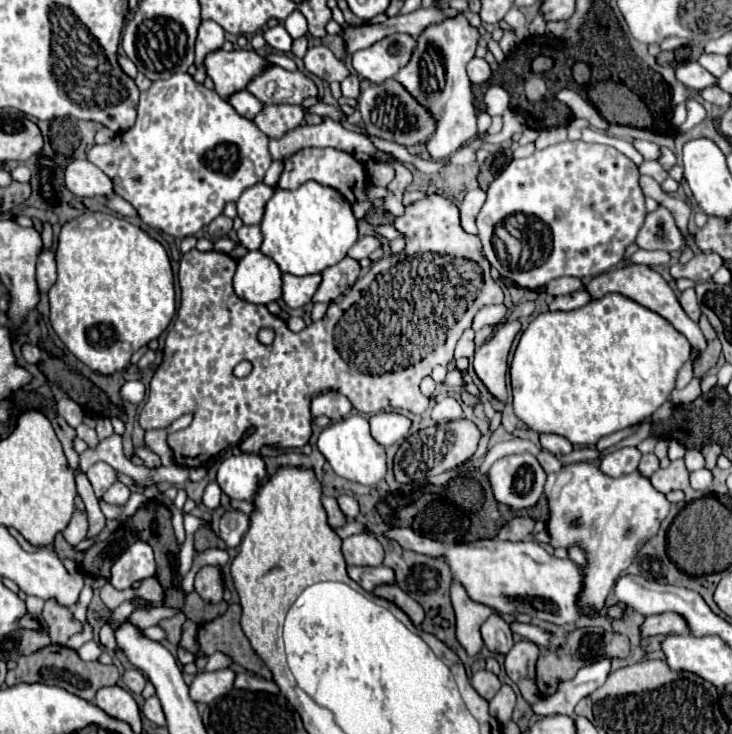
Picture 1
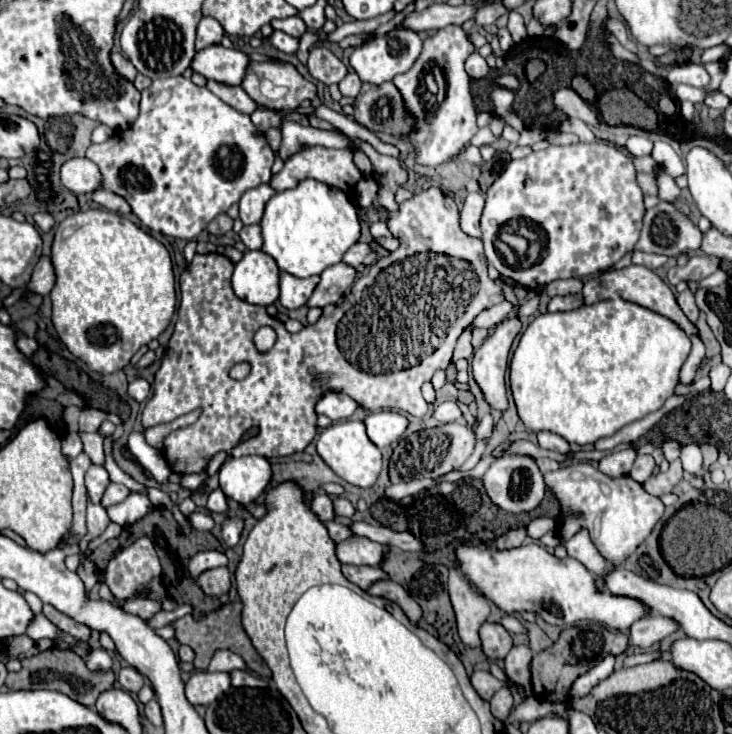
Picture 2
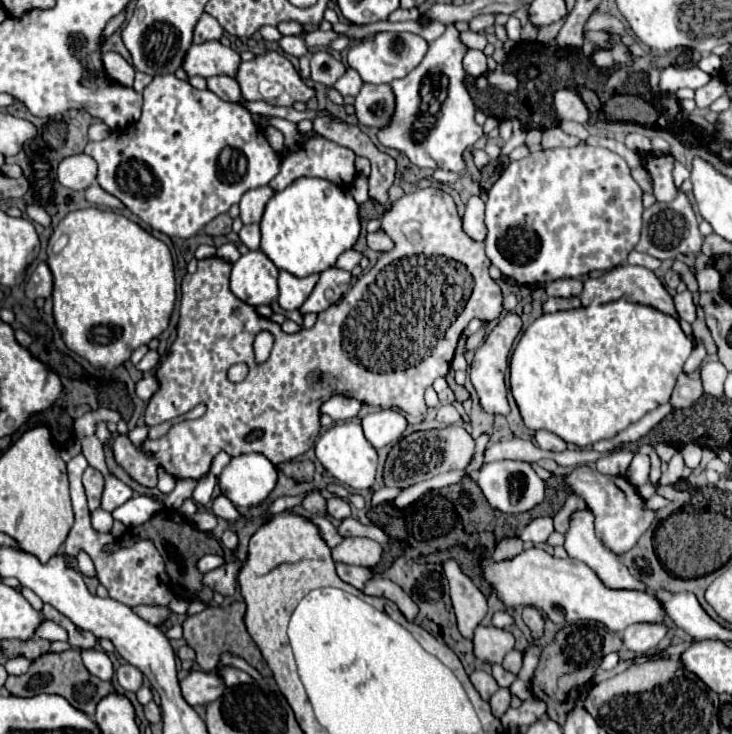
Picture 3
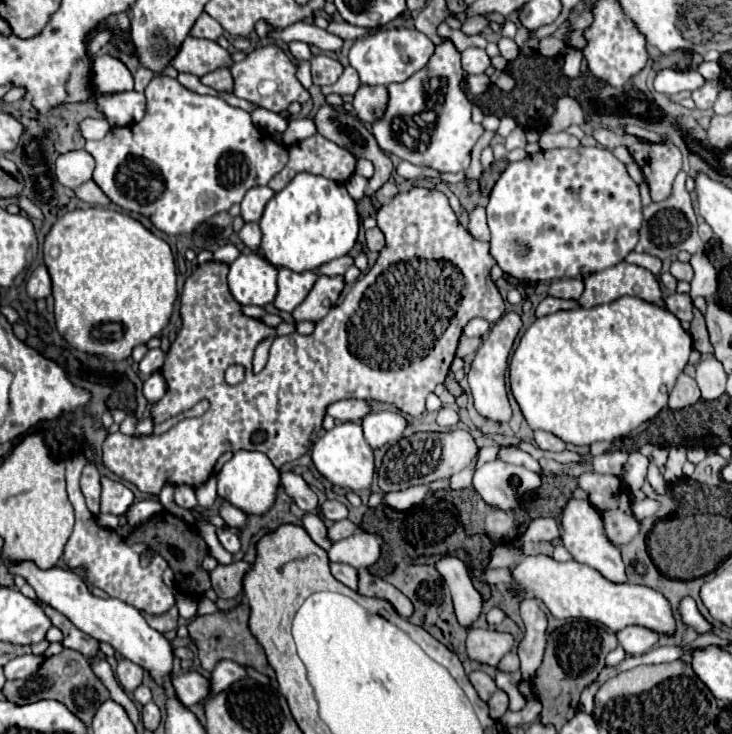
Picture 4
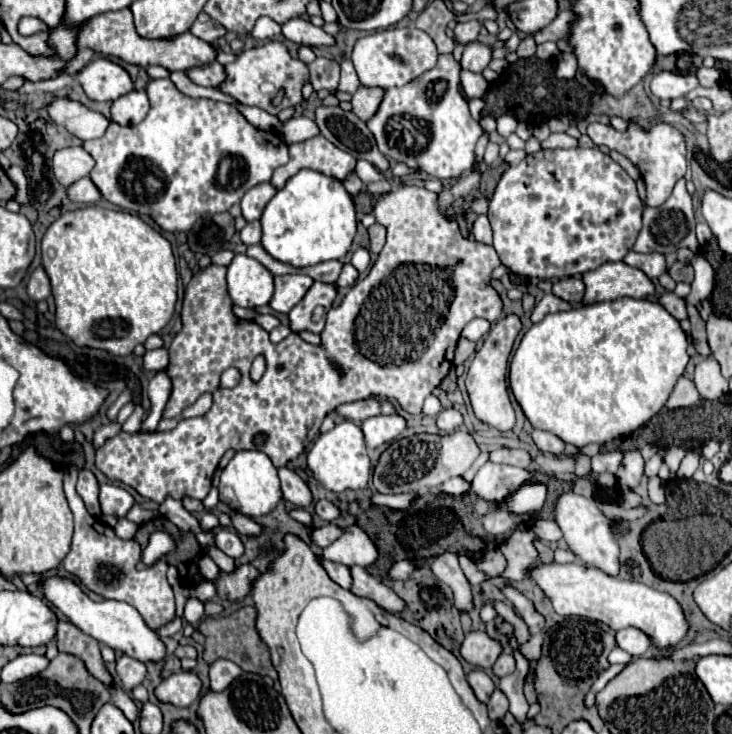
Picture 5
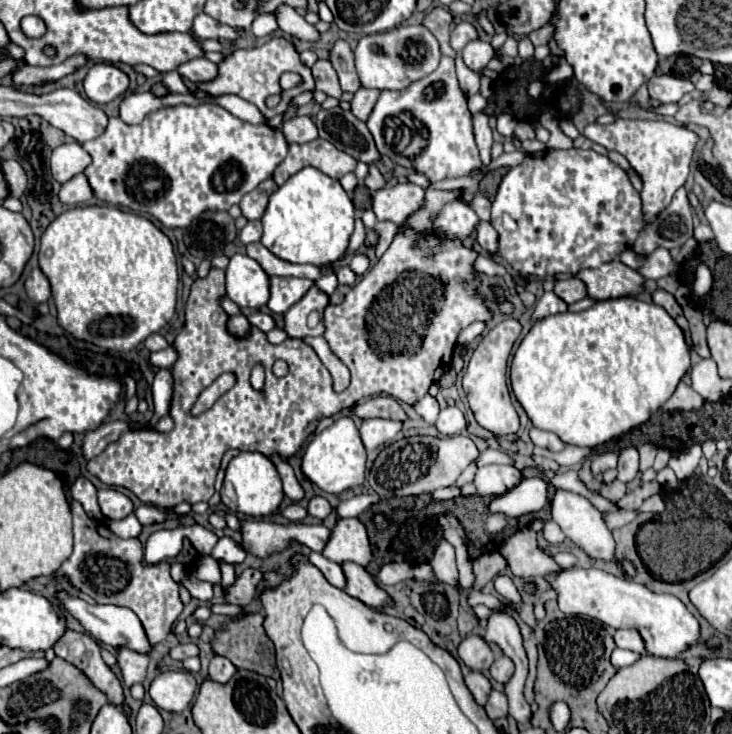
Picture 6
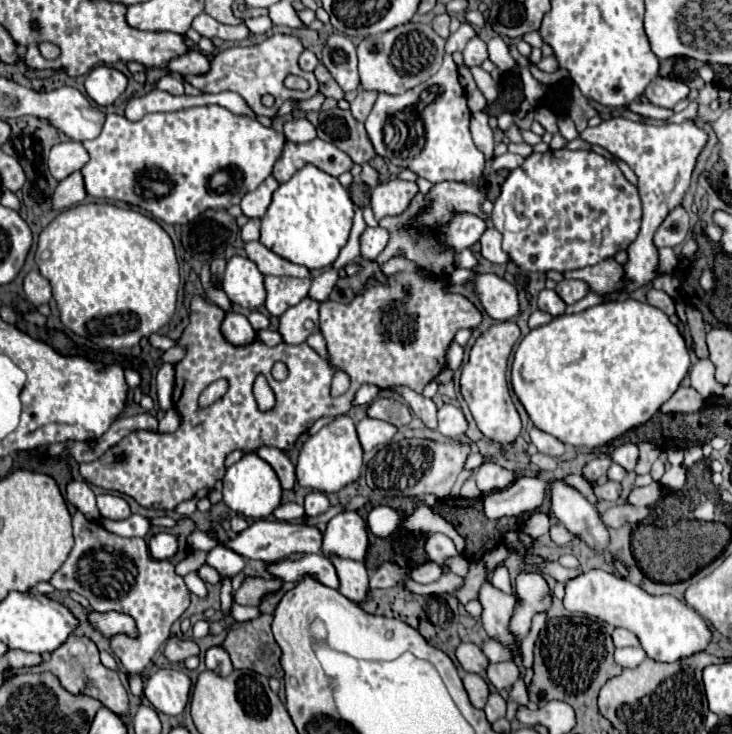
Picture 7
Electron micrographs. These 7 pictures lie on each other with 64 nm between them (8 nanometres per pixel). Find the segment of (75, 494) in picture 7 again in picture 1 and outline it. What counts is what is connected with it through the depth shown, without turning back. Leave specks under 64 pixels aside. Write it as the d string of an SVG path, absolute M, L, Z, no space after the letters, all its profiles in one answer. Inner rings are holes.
M96 462L96 464L92 464L86 474L90 476L90 482L92 482L94 492L96 492L98 498L118 480L118 472L116 472L112 466L108 466L106 462Z

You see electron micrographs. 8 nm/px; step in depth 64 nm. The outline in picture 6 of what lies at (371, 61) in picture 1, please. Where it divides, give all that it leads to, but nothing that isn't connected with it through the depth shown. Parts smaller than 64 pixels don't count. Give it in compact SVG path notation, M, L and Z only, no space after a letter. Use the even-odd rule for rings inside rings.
M422 24L416 26L398 26L388 32L368 34L358 40L354 50L356 70L364 88L378 90L404 90L422 76L434 72L440 64L438 40Z

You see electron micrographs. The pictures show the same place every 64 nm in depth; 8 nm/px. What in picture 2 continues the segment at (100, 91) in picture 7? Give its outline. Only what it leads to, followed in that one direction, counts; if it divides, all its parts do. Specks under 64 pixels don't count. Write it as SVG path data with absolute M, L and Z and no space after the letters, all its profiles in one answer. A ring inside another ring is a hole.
M112 52L112 64L114 64L114 68L116 68L116 72L120 72L120 76L124 76L126 80L132 80L134 82L134 78L136 78L136 68L134 68L134 64L128 60L128 58L124 58L122 54L118 54L118 52Z

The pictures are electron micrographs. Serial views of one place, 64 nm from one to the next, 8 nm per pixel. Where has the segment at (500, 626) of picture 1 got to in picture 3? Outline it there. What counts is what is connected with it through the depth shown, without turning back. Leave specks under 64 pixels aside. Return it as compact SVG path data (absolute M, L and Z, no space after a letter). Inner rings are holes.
M478 626L474 632L474 654L490 664L500 664L514 648L514 636L496 626Z

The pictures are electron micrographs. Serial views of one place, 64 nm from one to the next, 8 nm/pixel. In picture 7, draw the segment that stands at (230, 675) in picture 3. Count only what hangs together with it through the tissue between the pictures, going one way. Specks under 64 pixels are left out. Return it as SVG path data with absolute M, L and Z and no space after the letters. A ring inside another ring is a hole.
M214 646L214 648L210 648L206 652L206 668L212 670L212 672L216 672L218 676L228 676L234 670L228 654L220 646Z

